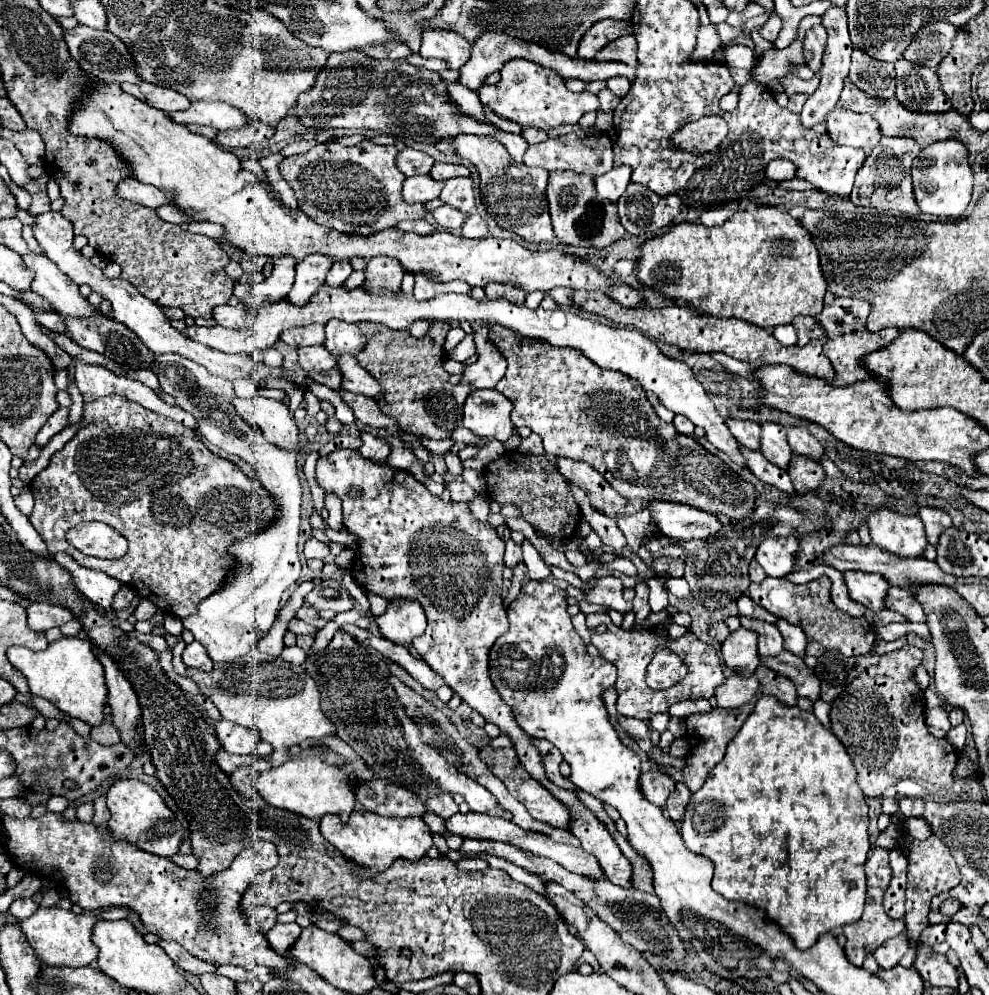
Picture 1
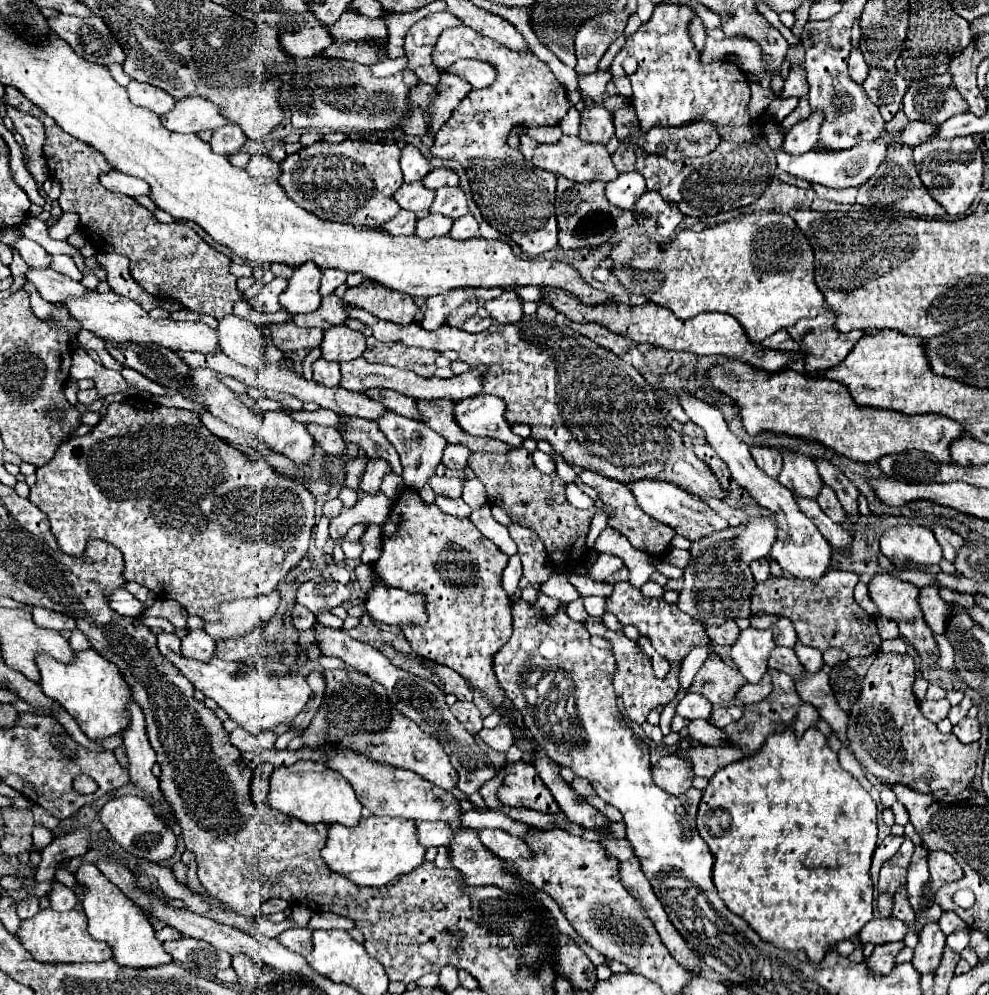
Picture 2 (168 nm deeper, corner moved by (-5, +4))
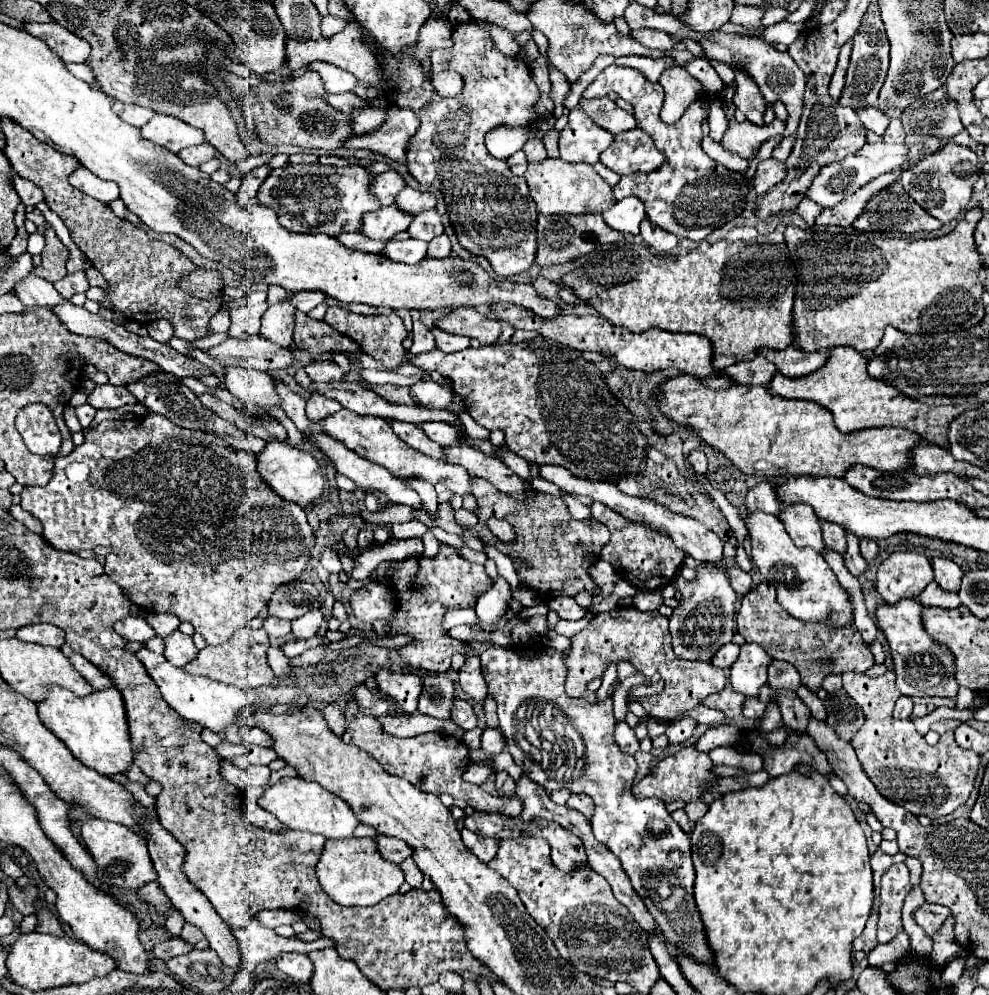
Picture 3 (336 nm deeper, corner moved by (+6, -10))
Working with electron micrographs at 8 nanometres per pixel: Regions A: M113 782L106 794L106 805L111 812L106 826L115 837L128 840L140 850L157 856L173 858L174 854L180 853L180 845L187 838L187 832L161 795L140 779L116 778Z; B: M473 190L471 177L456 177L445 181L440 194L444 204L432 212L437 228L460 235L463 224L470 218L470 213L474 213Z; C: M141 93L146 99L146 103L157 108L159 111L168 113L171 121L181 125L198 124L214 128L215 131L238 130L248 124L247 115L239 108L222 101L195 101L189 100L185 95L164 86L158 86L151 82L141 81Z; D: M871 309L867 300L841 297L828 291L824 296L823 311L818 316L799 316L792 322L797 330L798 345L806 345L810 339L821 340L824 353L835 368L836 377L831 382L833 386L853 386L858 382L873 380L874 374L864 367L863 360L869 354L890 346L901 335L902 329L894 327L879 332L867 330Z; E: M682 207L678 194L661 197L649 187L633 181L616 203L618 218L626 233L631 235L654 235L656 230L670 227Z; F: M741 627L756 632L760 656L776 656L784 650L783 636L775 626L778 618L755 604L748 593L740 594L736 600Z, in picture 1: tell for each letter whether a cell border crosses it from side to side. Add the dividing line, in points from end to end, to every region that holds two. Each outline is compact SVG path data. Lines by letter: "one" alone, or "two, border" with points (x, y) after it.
A: one
B: two, border (444, 204), (466, 210), (469, 213)
C: two, border (192, 102), (186, 109), (176, 110), (169, 114)
D: one
E: one
F: two, border (739, 614), (762, 618), (774, 624)

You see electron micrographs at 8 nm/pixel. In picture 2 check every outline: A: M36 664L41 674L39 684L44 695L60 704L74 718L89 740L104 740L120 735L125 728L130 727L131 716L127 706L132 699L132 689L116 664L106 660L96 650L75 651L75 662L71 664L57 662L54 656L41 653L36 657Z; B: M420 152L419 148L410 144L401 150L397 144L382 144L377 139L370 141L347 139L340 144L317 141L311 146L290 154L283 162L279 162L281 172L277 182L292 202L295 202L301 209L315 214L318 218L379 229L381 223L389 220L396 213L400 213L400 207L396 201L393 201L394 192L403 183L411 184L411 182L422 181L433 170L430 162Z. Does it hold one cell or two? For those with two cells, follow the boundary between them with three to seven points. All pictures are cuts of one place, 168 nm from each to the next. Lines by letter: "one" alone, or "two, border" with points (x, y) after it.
A: one
B: two, border (401, 150), (398, 164), (403, 182)

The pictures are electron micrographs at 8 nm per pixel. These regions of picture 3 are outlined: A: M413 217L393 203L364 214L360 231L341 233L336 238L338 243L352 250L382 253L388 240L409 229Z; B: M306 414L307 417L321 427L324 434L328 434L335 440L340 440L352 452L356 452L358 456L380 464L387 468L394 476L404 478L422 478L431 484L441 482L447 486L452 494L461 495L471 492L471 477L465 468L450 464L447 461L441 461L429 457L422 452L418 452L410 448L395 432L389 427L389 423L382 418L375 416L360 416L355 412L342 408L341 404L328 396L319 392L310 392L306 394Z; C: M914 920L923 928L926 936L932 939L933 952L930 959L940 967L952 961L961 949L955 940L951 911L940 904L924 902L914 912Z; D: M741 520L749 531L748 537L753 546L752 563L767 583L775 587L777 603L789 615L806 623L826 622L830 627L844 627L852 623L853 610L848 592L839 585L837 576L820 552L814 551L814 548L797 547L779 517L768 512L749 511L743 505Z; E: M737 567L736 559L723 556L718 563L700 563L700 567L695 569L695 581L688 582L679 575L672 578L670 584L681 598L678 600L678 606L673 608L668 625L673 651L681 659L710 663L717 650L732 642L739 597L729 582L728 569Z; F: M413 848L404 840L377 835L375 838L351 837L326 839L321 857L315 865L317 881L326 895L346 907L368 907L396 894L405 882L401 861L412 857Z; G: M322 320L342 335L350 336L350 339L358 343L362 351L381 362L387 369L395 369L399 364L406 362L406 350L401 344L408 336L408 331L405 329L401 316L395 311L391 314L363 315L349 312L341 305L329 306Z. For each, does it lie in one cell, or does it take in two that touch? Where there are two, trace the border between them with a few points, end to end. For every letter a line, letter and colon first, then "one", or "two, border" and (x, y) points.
A: two, border (359, 231), (370, 238), (387, 240)
B: two, border (342, 408), (321, 418), (316, 423)
C: two, border (950, 917), (941, 924), (940, 930), (932, 939)
D: one
E: one
F: two, border (375, 838), (377, 850), (388, 861), (399, 865)
G: one

